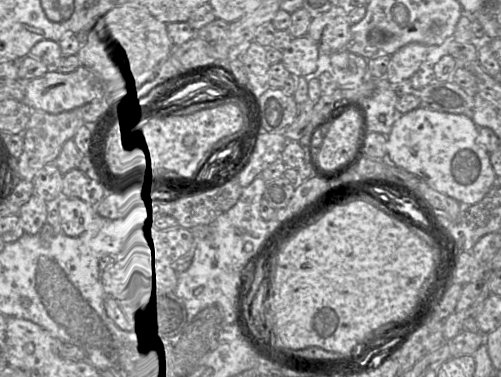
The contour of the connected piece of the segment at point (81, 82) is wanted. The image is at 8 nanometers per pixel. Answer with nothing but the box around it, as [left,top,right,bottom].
[23,66,103,114]

